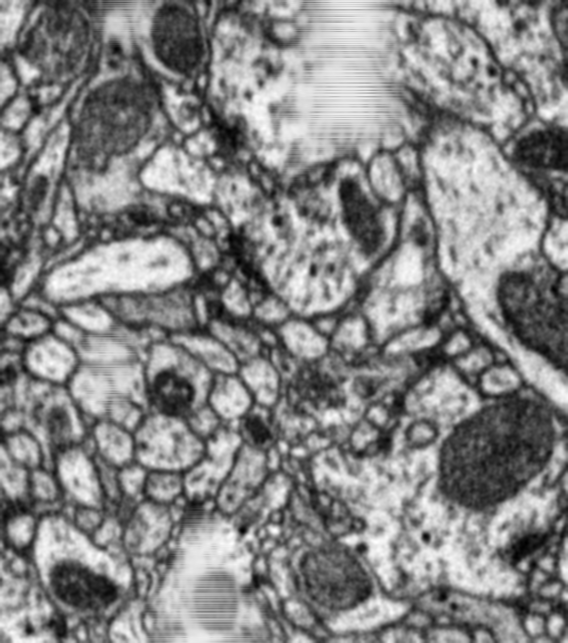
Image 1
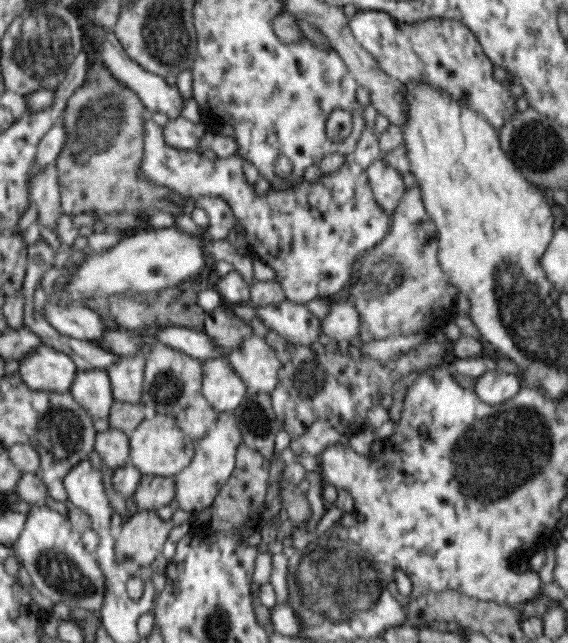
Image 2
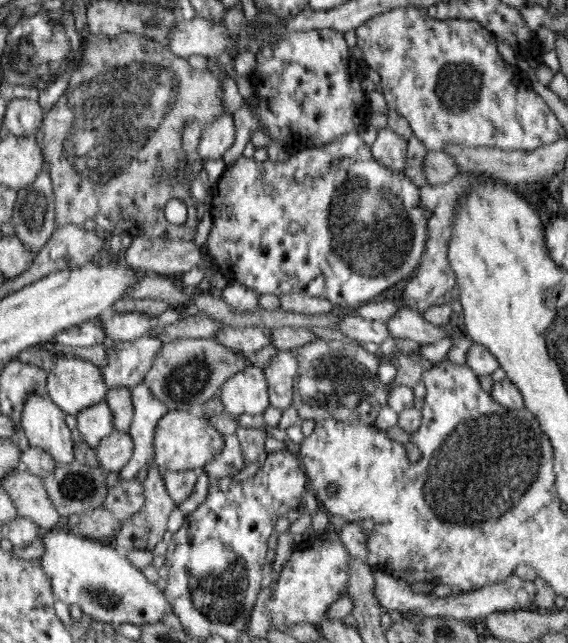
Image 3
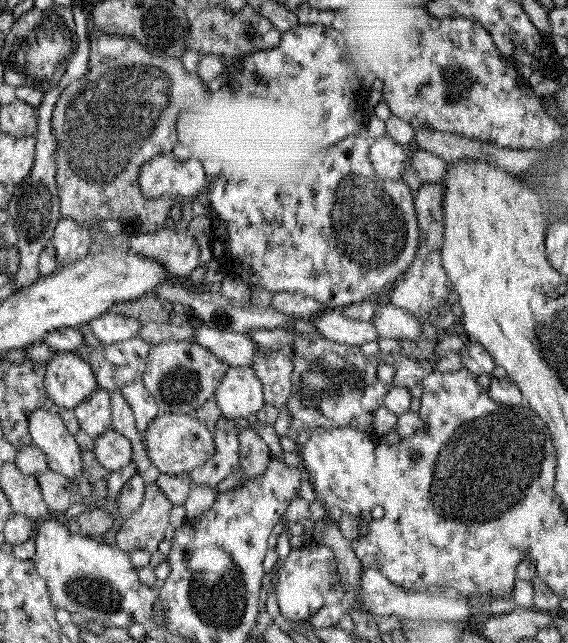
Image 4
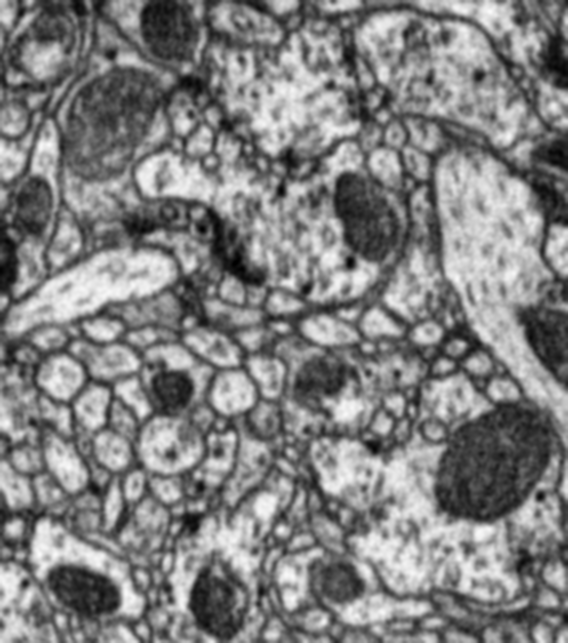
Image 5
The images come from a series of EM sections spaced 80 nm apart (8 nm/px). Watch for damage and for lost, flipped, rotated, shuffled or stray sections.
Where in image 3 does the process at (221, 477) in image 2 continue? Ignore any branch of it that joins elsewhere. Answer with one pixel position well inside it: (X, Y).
(231, 462)

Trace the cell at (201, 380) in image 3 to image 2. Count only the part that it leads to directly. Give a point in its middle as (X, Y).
(173, 381)

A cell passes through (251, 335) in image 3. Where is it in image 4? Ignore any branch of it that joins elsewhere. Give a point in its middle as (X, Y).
(236, 349)

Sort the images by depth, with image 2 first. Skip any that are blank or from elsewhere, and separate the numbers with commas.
2, 1, 5, 4, 3

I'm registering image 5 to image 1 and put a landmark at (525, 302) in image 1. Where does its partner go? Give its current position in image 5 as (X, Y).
(525, 312)

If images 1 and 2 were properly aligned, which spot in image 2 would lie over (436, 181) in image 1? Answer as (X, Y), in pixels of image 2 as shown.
(438, 182)

